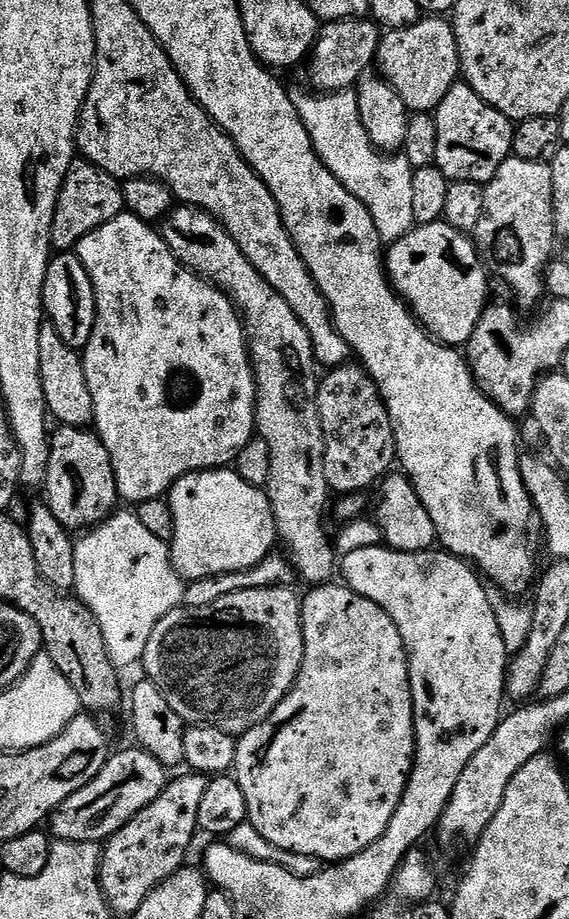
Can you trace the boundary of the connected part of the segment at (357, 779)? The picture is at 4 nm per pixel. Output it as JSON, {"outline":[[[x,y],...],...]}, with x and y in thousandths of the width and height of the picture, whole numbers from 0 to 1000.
{"outline":[[[583,633],[575,638],[555,638],[547,641],[548,644],[540,650],[533,650],[533,668],[534,668],[534,720],[527,726],[525,738],[520,739],[520,745],[508,751],[503,760],[483,770],[471,780],[464,782],[453,790],[446,790],[439,795],[427,798],[415,807],[415,835],[411,843],[418,855],[425,855],[425,864],[432,864],[432,877],[436,878],[434,896],[446,899],[446,903],[453,903],[453,908],[460,908],[460,912],[467,912],[467,916],[482,916],[482,921],[496,921],[496,925],[510,925],[517,929],[538,929],[550,931],[554,936],[564,938],[596,938],[613,936],[622,929],[629,929],[636,925],[643,925],[643,921],[650,921],[657,916],[664,916],[664,912],[671,912],[678,908],[678,899],[685,899],[685,890],[692,890],[692,881],[699,881],[699,877],[707,873],[707,864],[717,854],[717,848],[724,841],[724,830],[731,827],[731,791],[728,790],[728,768],[724,767],[724,752],[721,751],[721,733],[717,732],[717,713],[710,706],[707,699],[707,690],[699,690],[699,681],[692,681],[692,677],[685,672],[685,668],[678,668],[678,664],[671,664],[671,659],[664,659],[657,655],[650,655],[650,651],[636,651],[636,646],[629,646],[622,641],[606,638],[598,633]]]}

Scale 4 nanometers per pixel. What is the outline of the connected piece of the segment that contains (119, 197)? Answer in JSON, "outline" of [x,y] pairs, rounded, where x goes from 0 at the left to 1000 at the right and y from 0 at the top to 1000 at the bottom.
{"outline":[[[153,176],[128,177],[125,185],[116,189],[105,214],[98,221],[98,232],[91,243],[93,271],[132,271],[134,264],[146,257],[172,250],[172,246],[179,246],[213,234],[220,226],[218,207],[213,197]]]}

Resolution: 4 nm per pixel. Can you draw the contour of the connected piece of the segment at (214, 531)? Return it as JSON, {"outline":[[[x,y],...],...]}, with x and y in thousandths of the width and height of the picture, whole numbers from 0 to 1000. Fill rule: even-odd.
{"outline":[[[406,508],[332,514],[302,530],[299,547],[306,559],[306,581],[299,589],[302,614],[325,632],[431,622],[434,618],[453,616],[467,606],[480,604],[483,596],[478,595],[489,592],[485,565],[469,534],[439,529],[439,524],[427,522]]]}

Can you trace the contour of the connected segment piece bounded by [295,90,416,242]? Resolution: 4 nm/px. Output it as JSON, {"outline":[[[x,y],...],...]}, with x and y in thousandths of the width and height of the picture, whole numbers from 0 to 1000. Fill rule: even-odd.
{"outline":[[[606,98],[547,103],[522,103],[518,111],[527,132],[538,137],[552,163],[562,169],[562,175],[587,188],[601,202],[608,202],[608,207],[615,211],[622,211],[622,215],[629,215],[643,223],[647,232],[657,237],[670,262],[705,261],[715,252],[724,251],[731,244],[728,237],[728,194],[724,193],[728,178],[722,178],[710,171],[710,168],[677,168],[654,158],[650,146],[643,146],[643,137],[636,137],[636,124],[629,124],[629,107],[624,99]]]}

